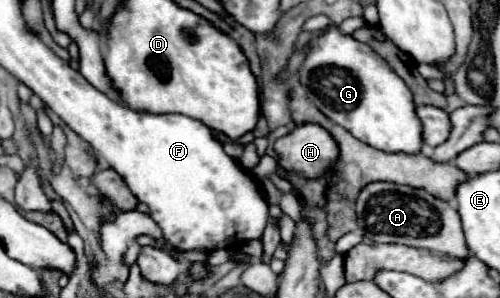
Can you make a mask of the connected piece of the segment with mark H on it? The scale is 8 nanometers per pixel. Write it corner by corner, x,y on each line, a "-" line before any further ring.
305,123
281,137
275,143
275,151
283,169
311,179
325,175
339,157
333,135
325,127
313,123

